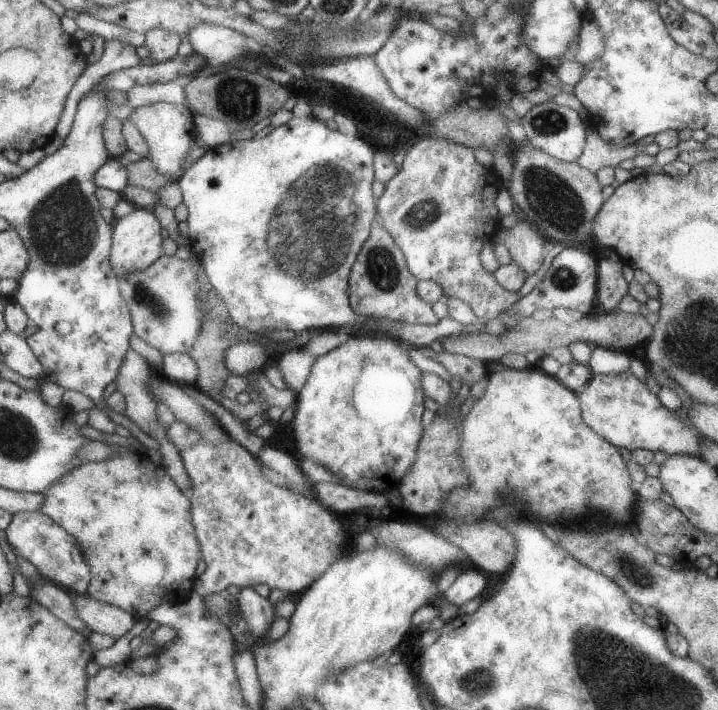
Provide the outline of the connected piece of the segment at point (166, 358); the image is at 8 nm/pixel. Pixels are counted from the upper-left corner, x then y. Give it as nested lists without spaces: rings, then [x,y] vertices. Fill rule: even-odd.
[[[162,354],[161,374],[169,381],[181,387],[195,387],[197,367],[195,361],[187,354]]]

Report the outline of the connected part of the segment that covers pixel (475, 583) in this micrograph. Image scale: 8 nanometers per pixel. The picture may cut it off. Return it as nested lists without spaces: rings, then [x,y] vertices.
[[[475,567],[467,568],[461,570],[453,584],[450,584],[441,596],[458,607],[480,596],[485,584],[487,584],[487,580],[485,580],[483,572]]]

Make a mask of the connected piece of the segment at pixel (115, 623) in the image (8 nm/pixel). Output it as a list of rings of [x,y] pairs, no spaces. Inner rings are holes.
[[[70,593],[77,616],[88,629],[108,634],[115,639],[121,638],[135,622],[135,618],[122,608],[99,602],[86,595]]]

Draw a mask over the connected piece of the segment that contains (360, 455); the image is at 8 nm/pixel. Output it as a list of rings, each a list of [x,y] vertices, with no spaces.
[[[363,332],[349,335],[347,342],[337,348],[319,355],[310,368],[309,376],[299,392],[296,392],[296,404],[294,405],[293,432],[296,440],[297,452],[301,456],[314,460],[326,471],[334,475],[338,482],[347,485],[349,488],[360,491],[371,491],[384,493],[385,491],[397,490],[401,477],[410,469],[416,457],[416,450],[419,439],[422,435],[421,413],[423,412],[423,400],[425,400],[420,383],[421,371],[409,360],[403,343],[386,335],[375,335],[374,333]]]

